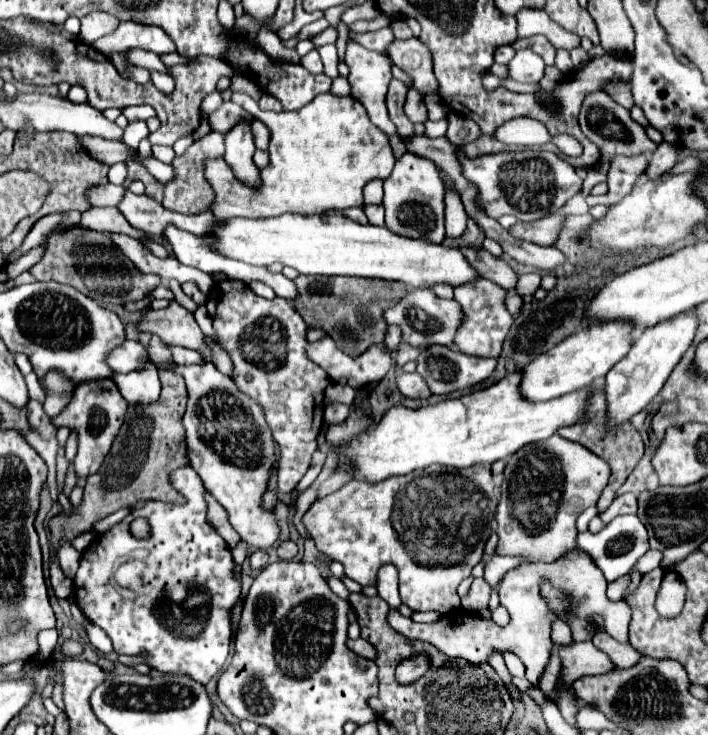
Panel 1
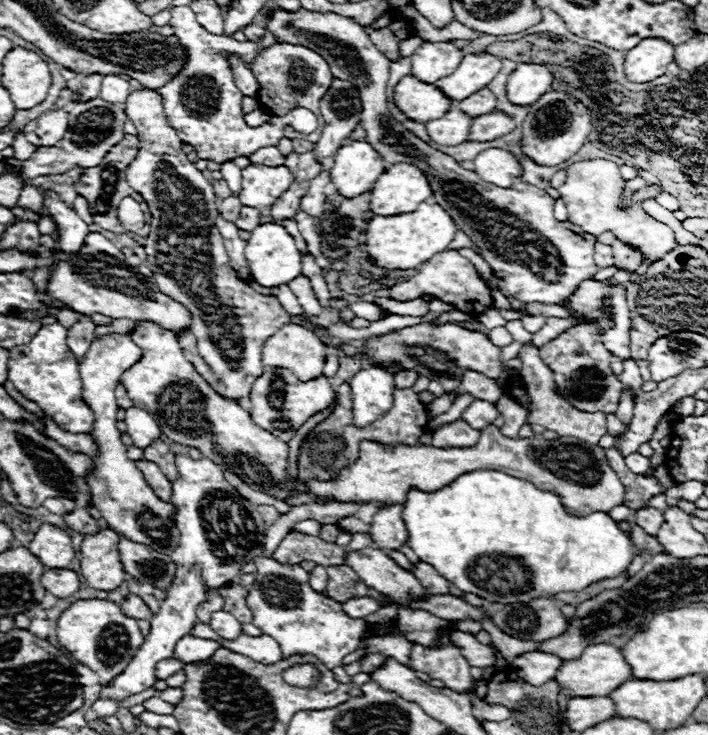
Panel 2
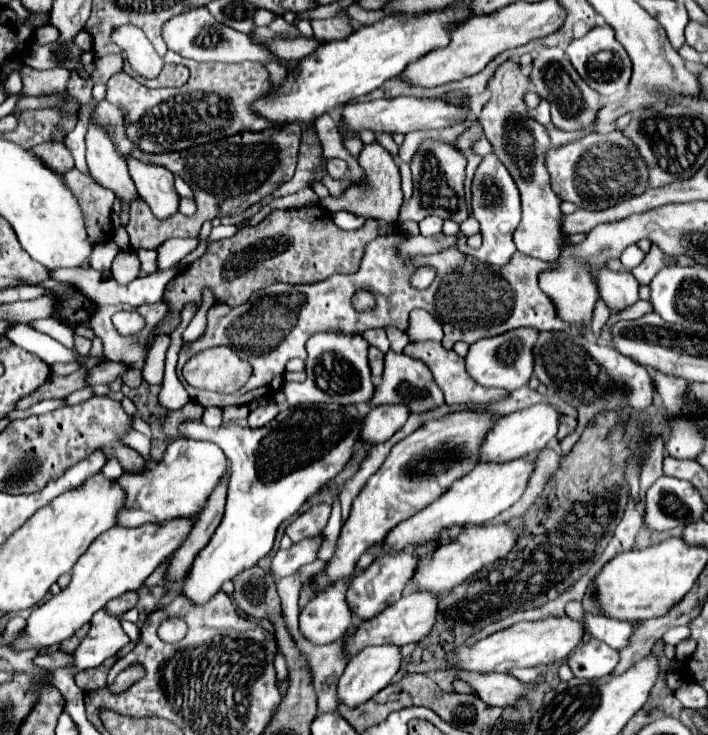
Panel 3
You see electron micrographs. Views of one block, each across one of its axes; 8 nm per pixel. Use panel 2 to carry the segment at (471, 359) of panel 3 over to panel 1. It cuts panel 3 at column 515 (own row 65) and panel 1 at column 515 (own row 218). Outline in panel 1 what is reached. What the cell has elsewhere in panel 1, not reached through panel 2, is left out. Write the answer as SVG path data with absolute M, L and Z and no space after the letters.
M550 436L548 440L540 440L536 444L528 444L528 448L522 448L516 452L504 470L504 484L500 486L500 504L496 512L496 534L498 534L498 546L496 554L500 556L524 556L528 562L556 562L564 554L578 550L576 544L576 518L590 506L596 504L600 498L604 486L610 478L610 466L600 460L594 452L588 452L588 448L568 442L562 436Z

